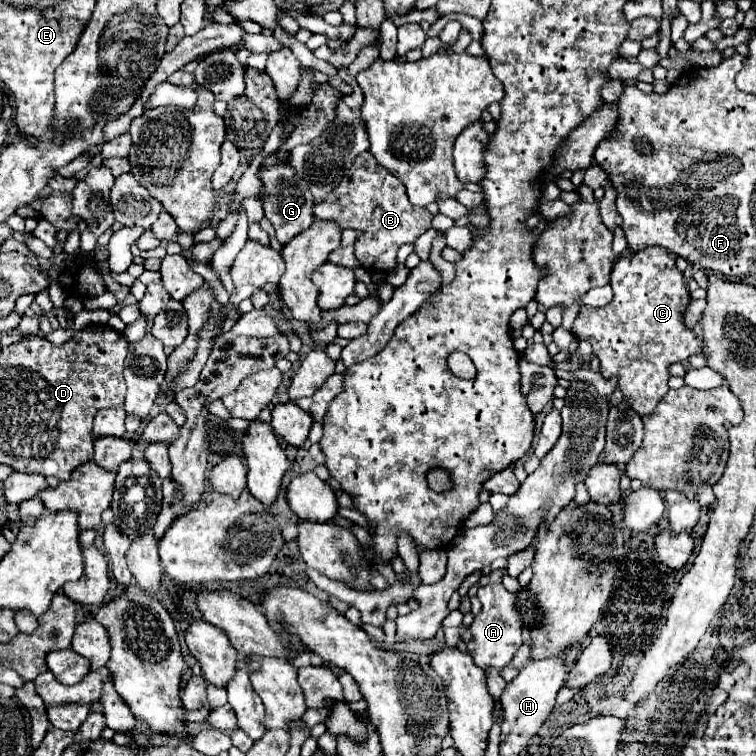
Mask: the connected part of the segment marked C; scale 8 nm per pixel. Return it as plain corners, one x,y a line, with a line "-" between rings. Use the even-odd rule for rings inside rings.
645,248
637,254
623,254
615,264
611,272
611,286
615,292
615,298
611,304
603,308
593,306
581,306
579,316
573,322
573,334
577,340
589,340
595,356
599,358
601,374
605,378
617,376
617,388
623,392
623,396
629,400
631,408
635,412
641,412
641,416
647,416
655,410
657,402
665,396
669,390
669,366
675,362
685,362
693,354
703,352
703,340
695,336
691,328
683,324
685,308
691,302
689,288
685,284
683,274
675,266
675,260
669,256
665,248

